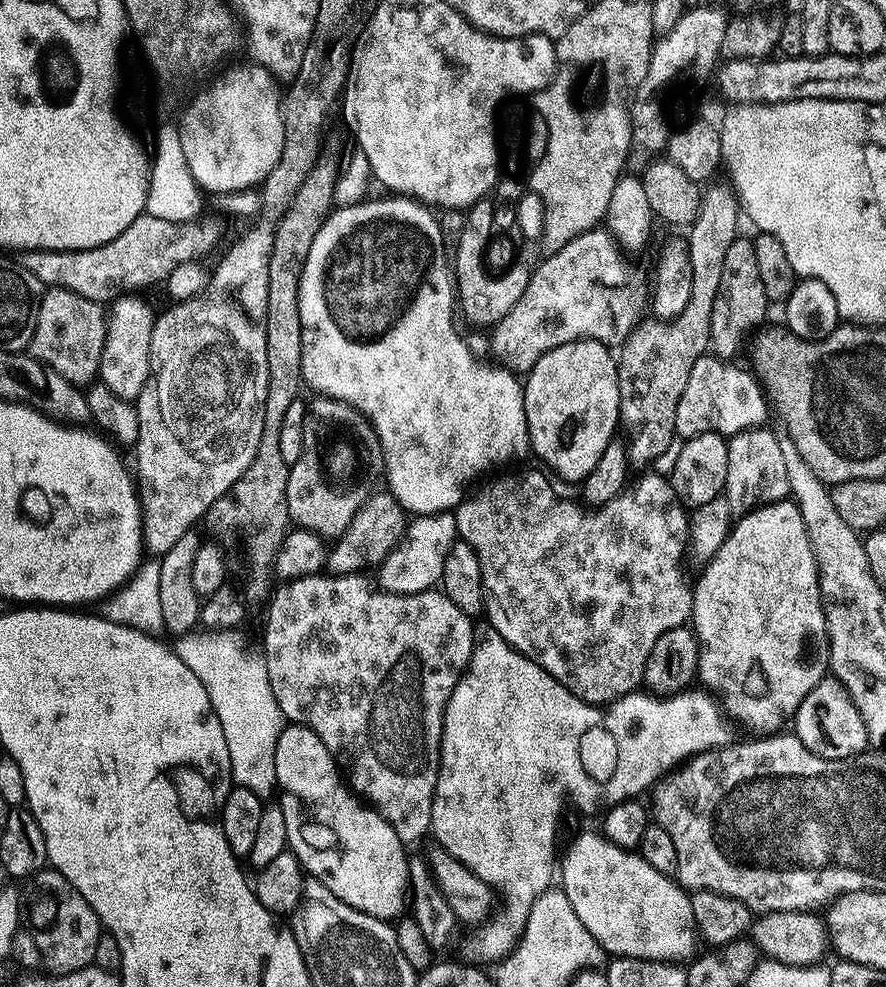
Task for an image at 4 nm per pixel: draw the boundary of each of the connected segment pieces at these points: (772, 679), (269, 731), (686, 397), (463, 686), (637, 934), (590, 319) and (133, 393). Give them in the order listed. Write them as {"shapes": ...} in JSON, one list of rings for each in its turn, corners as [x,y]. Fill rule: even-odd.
{"shapes":[[[[791,499],[779,500],[776,504],[762,504],[759,508],[752,509],[751,512],[747,512],[746,515],[739,517],[731,525],[726,542],[722,542],[722,546],[718,546],[718,550],[714,554],[714,558],[710,558],[710,562],[703,565],[699,569],[700,577],[697,578],[696,584],[692,588],[692,614],[690,617],[690,627],[696,634],[696,645],[700,648],[700,653],[698,654],[698,660],[696,662],[696,675],[698,677],[699,683],[704,683],[703,687],[707,689],[709,693],[718,701],[719,707],[723,709],[729,717],[733,716],[738,723],[744,728],[749,728],[749,733],[752,734],[776,734],[781,731],[780,728],[784,723],[791,721],[795,717],[798,706],[802,706],[802,702],[806,698],[806,694],[810,694],[810,690],[814,690],[814,686],[818,686],[818,682],[823,680],[825,676],[829,675],[830,665],[828,662],[828,627],[826,626],[826,618],[824,617],[824,607],[820,601],[820,583],[818,582],[818,570],[816,569],[816,559],[812,553],[812,547],[808,541],[808,535],[806,534],[806,526],[802,522],[802,514],[798,510],[798,506]]],[[[192,630],[181,635],[174,647],[178,658],[194,670],[194,678],[206,686],[210,706],[222,722],[226,750],[230,750],[230,770],[235,787],[245,788],[261,798],[277,791],[274,754],[282,727],[280,707],[270,690],[266,662],[248,645],[240,630]]],[[[705,354],[696,359],[690,378],[686,378],[686,390],[678,398],[678,410],[674,414],[676,436],[687,438],[717,432],[725,438],[731,438],[747,428],[758,428],[770,416],[770,409],[764,399],[755,375],[747,367],[739,368],[736,362]]],[[[484,626],[481,632],[479,629],[475,633],[468,669],[464,671],[463,676],[454,686],[444,710],[444,733],[440,738],[440,769],[436,775],[430,829],[431,835],[433,837],[436,835],[435,843],[446,849],[454,858],[458,858],[458,862],[466,865],[471,872],[478,874],[478,878],[482,878],[482,882],[486,882],[492,888],[499,903],[500,900],[504,903],[504,908],[497,907],[482,924],[469,931],[472,933],[464,940],[463,959],[465,961],[477,966],[495,965],[504,957],[509,956],[517,942],[520,941],[534,900],[553,887],[554,865],[558,860],[558,854],[556,856],[554,852],[554,832],[560,810],[567,800],[573,800],[580,812],[592,812],[596,807],[600,807],[600,810],[613,808],[614,805],[620,804],[626,799],[639,797],[641,795],[639,792],[647,793],[661,777],[683,764],[685,760],[695,756],[696,753],[709,752],[711,748],[719,748],[729,743],[728,728],[724,725],[725,717],[717,703],[705,691],[692,691],[685,690],[676,693],[675,696],[659,697],[637,690],[604,707],[588,704],[585,700],[578,699],[566,686],[562,686],[562,682],[558,682],[553,676],[546,674],[546,670],[542,670],[542,666],[538,666],[533,660],[526,658],[516,648],[511,648],[495,628]]],[[[599,831],[584,832],[573,838],[568,853],[565,856],[563,854],[559,861],[558,884],[579,921],[586,926],[586,930],[590,930],[590,934],[609,957],[688,962],[697,955],[698,933],[692,913],[691,895],[672,876],[654,870],[650,862],[641,858],[639,851],[619,848]]],[[[604,230],[583,232],[578,238],[566,242],[562,250],[545,255],[544,261],[536,269],[531,269],[526,290],[522,290],[522,298],[514,302],[514,310],[510,310],[510,314],[506,314],[506,318],[499,320],[491,329],[492,352],[500,359],[497,361],[510,372],[527,374],[542,354],[566,342],[600,340],[609,346],[623,344],[624,337],[632,333],[634,319],[632,300],[624,289],[628,276],[620,265],[619,255],[616,242]]],[[[125,294],[111,301],[106,312],[108,333],[102,346],[98,373],[99,383],[110,386],[118,398],[133,402],[142,394],[150,370],[150,334],[156,321],[154,311],[142,297],[140,294]]]]}

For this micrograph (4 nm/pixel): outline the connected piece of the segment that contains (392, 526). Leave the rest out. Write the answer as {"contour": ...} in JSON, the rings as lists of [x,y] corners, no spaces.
{"contour":[[[387,490],[373,491],[368,501],[354,514],[350,526],[341,536],[335,537],[334,543],[328,548],[326,568],[329,573],[337,576],[351,576],[363,573],[363,568],[375,569],[384,560],[386,554],[400,541],[406,527],[406,513]]]}

